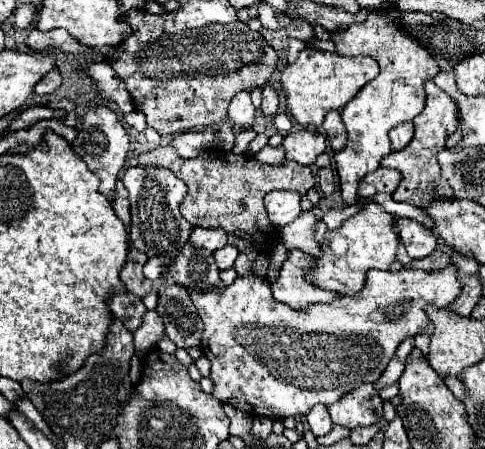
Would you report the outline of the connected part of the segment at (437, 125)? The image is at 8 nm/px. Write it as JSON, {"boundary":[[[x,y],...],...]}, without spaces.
{"boundary":[[[432,79],[426,81],[424,89],[426,89],[426,107],[414,119],[414,137],[412,137],[412,141],[408,143],[408,147],[390,153],[382,161],[384,167],[396,169],[404,177],[400,187],[394,193],[394,199],[416,205],[416,207],[426,207],[428,201],[436,199],[436,197],[444,197],[444,195],[454,197],[452,187],[444,179],[440,179],[440,165],[436,161],[436,153],[446,147],[448,135],[452,135],[458,129],[458,121],[460,121],[458,105],[448,93],[444,93]]]}

